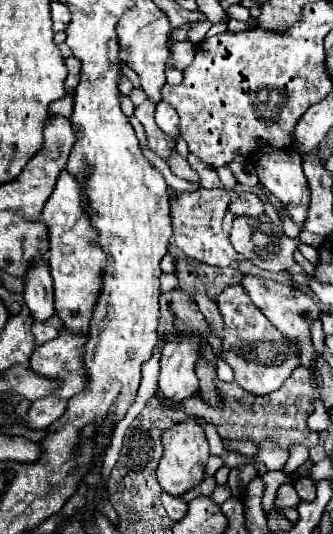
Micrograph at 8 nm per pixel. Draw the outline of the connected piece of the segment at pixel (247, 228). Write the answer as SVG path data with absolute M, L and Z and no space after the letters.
M260 215L256 219L252 217L236 217L234 219L234 227L230 231L230 241L232 241L232 247L244 255L248 261L252 261L256 267L260 269L266 269L266 271L286 271L294 265L294 249L298 247L298 239L278 239L278 237L272 237L268 235L264 229L268 225L268 217Z

